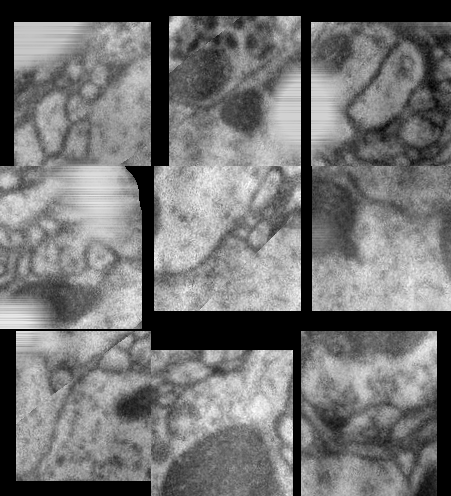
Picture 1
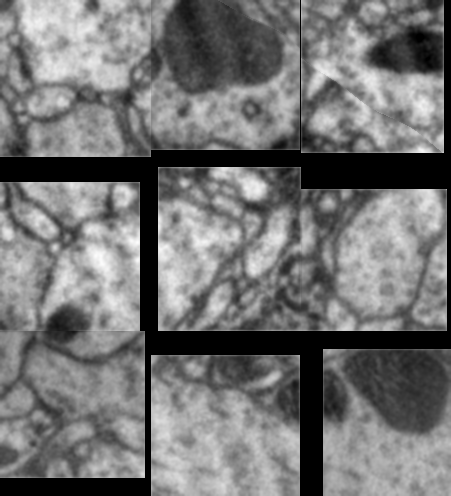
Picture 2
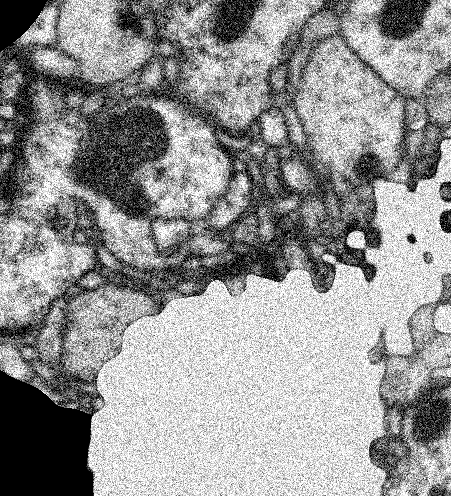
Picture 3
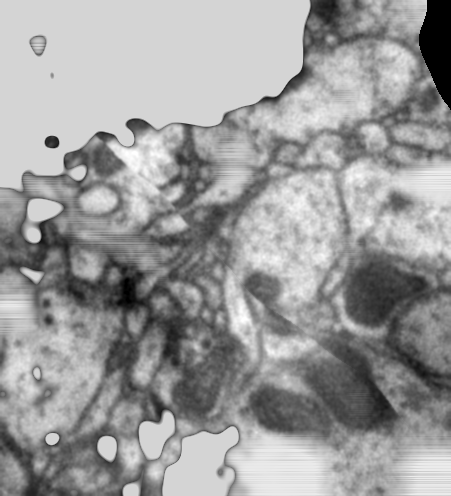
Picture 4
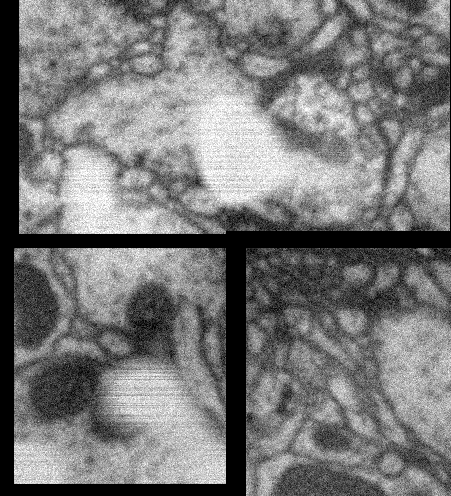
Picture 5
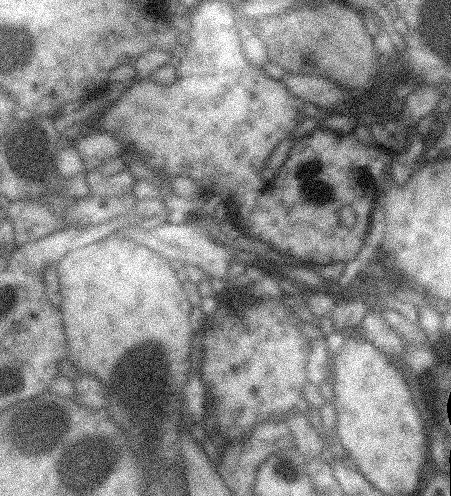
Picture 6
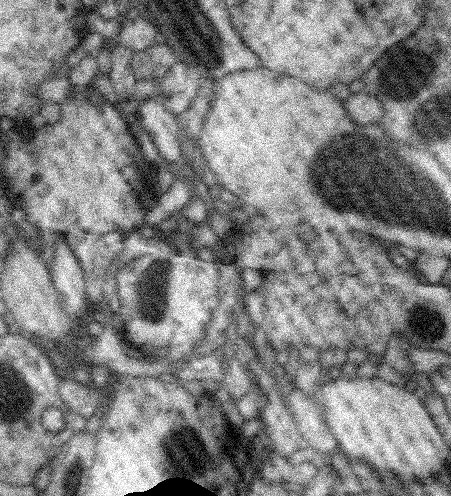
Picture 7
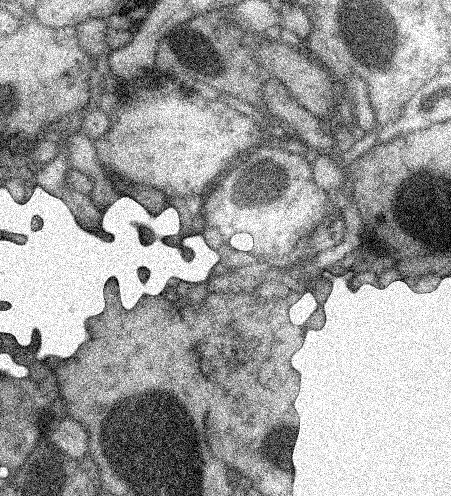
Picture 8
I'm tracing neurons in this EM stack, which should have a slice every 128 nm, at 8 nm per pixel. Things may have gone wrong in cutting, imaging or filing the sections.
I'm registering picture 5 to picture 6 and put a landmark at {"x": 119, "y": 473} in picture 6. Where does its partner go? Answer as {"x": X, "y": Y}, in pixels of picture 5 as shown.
{"x": 138, "y": 432}

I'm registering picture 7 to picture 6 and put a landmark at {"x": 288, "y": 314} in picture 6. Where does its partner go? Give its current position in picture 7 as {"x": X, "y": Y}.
{"x": 280, "y": 304}

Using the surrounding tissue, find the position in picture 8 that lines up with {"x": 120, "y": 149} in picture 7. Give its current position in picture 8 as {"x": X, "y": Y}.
{"x": 120, "y": 187}

